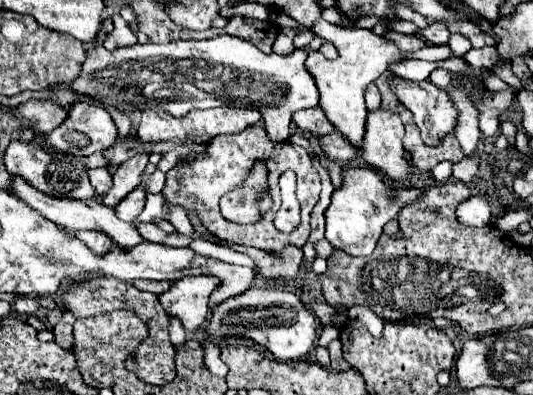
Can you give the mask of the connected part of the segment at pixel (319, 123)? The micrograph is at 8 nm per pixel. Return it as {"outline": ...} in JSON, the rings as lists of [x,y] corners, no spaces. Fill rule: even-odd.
{"outline":[[[320,108],[298,110],[292,120],[294,120],[294,124],[296,124],[300,130],[308,130],[308,132],[318,134],[318,136],[324,136],[324,134],[328,134],[328,132],[334,130],[334,126],[330,126],[330,122],[326,120],[324,110],[320,110]]]}

